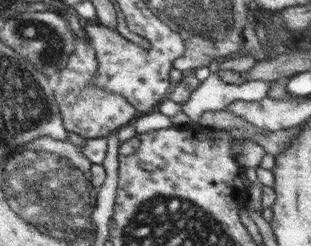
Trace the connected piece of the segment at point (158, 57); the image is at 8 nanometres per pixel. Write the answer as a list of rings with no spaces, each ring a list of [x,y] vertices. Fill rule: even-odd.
[[[98,23],[96,25],[86,24],[86,35],[90,45],[96,54],[98,71],[94,75],[94,79],[90,81],[90,84],[111,91],[112,93],[119,93],[122,97],[126,98],[126,101],[136,108],[139,115],[148,114],[152,111],[154,105],[160,104],[169,93],[170,89],[170,70],[173,68],[173,61],[180,57],[185,52],[187,43],[180,38],[179,34],[174,32],[174,39],[180,41],[180,49],[178,51],[172,51],[172,53],[166,51],[164,47],[154,48],[146,50],[142,47],[134,44],[132,41],[124,38],[118,30],[103,26]]]

